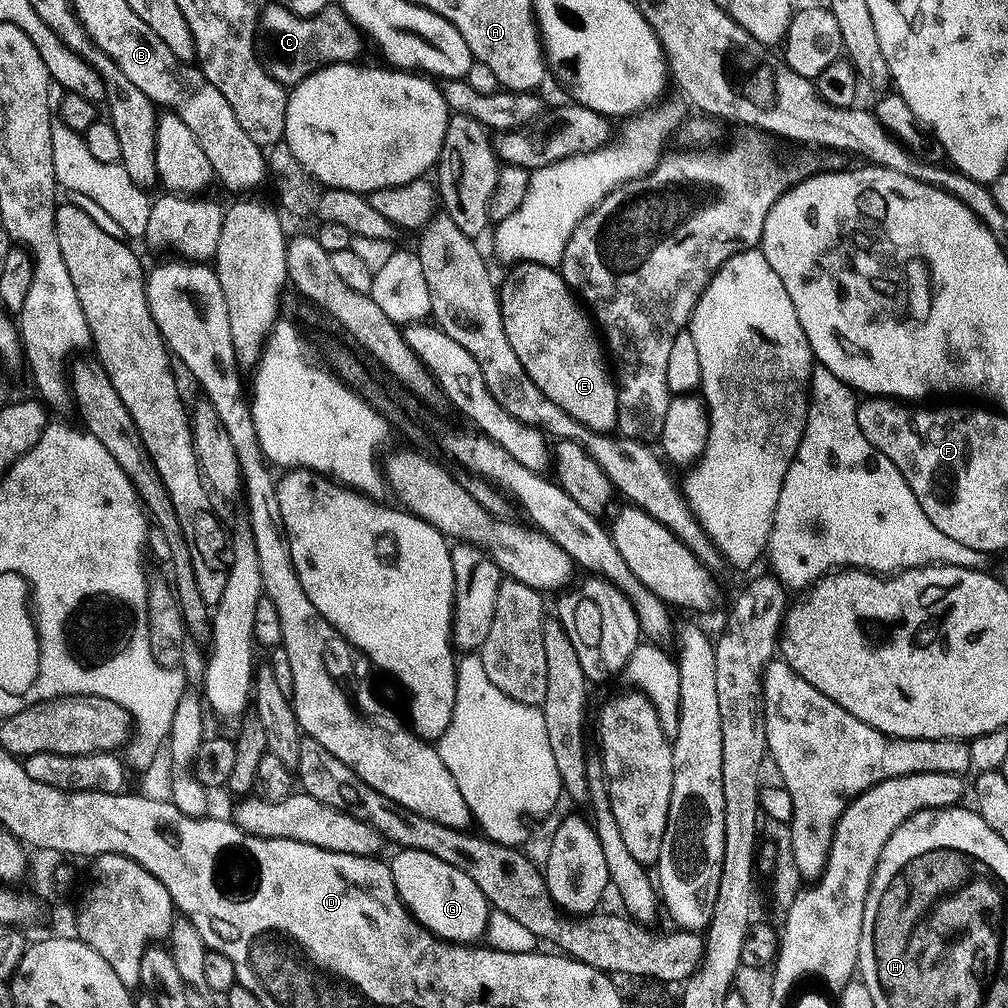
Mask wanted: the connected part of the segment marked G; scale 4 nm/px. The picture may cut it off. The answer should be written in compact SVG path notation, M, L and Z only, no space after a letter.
M403 849L397 854L390 862L397 892L423 929L450 944L474 944L487 933L492 908L474 880L430 853Z

